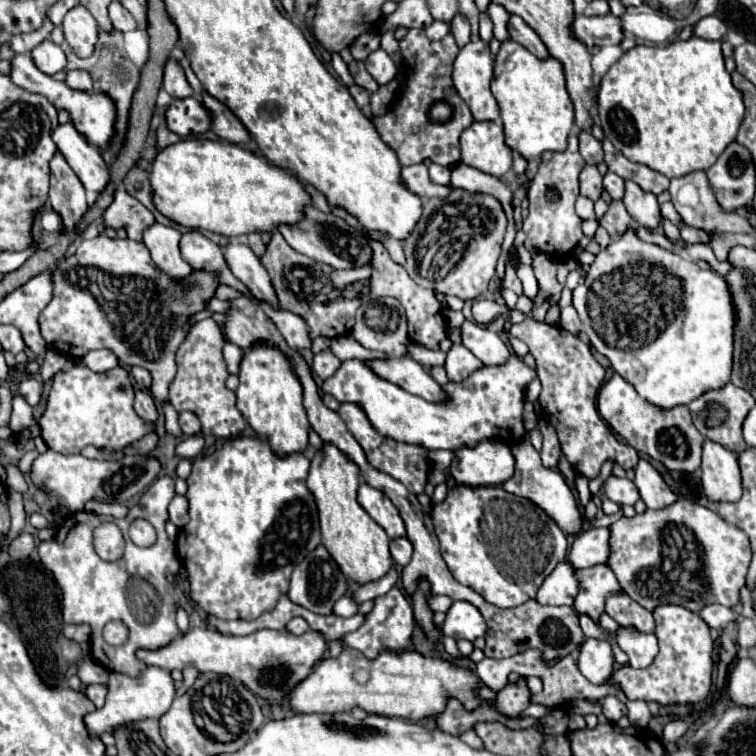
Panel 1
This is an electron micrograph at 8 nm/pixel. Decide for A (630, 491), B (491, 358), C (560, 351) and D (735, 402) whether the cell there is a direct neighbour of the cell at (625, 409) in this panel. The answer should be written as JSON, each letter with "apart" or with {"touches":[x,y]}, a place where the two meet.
{"A":"apart","B":"apart","C":{"touches":[609,424]},"D":{"touches":[694,423]}}

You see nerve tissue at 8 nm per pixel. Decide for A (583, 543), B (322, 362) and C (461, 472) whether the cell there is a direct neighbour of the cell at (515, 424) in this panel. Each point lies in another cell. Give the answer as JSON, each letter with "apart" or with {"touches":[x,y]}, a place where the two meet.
{"A":"apart","B":{"touches":[333,372]},"C":{"touches":[480,441]}}

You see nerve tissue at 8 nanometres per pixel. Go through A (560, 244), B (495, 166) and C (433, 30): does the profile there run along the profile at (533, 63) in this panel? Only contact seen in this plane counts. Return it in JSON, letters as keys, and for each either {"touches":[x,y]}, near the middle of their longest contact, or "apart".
{"A":{"touches":[553,151]},"B":{"touches":[504,136]},"C":"apart"}

